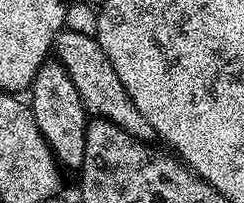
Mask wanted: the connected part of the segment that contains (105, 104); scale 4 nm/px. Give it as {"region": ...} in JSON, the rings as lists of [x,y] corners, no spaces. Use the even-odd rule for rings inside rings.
{"region":[[[64,31],[56,36],[53,53],[65,71],[69,71],[69,79],[73,79],[73,87],[77,87],[77,95],[81,95],[83,105],[92,118],[103,117],[111,123],[117,123],[138,141],[151,143],[156,140],[153,127],[143,118],[141,111],[137,111],[137,103],[133,103],[121,79],[117,79],[117,71],[113,71],[113,63],[109,63],[109,55],[105,55],[98,36]]]}

